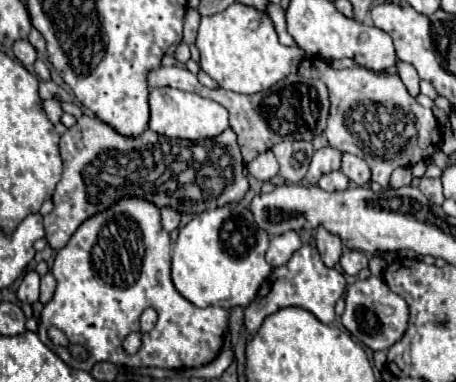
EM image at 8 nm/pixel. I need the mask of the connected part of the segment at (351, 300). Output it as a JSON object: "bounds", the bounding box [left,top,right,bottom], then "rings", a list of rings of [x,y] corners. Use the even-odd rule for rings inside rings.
{"bounds":[342,277,410,351],"rings":[[[368,277],[354,281],[346,291],[346,309],[342,313],[342,325],[352,333],[354,339],[370,347],[372,351],[388,351],[394,343],[398,343],[406,329],[410,319],[408,303],[390,291],[386,281],[382,277]]]}

